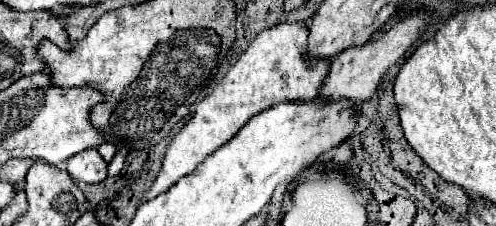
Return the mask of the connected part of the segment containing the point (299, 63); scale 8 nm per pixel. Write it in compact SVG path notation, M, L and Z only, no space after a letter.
M284 22L262 30L250 42L248 50L240 56L224 80L218 82L214 92L198 104L192 120L174 136L164 156L162 170L144 200L156 198L176 184L178 178L190 174L206 156L226 144L256 112L280 100L296 100L296 96L310 100L316 96L330 72L330 60L316 60L308 56L308 30L310 26L306 22Z

